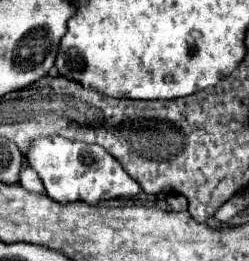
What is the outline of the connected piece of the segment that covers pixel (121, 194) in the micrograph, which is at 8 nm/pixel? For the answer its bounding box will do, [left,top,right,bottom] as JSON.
[26,136,142,206]

